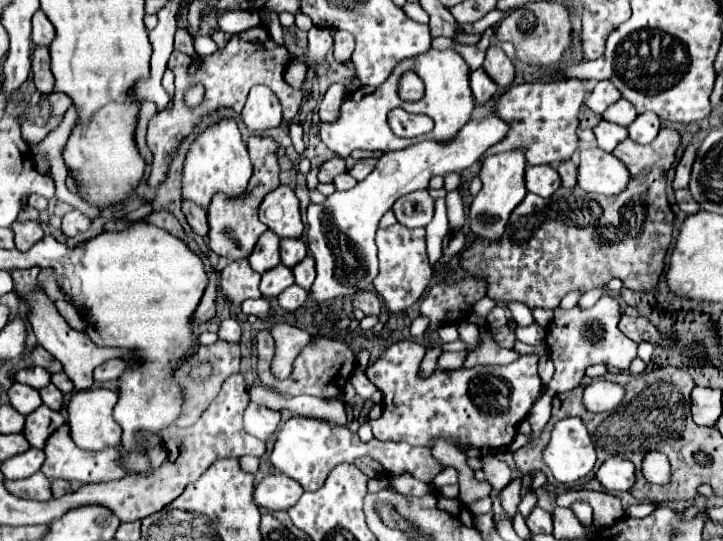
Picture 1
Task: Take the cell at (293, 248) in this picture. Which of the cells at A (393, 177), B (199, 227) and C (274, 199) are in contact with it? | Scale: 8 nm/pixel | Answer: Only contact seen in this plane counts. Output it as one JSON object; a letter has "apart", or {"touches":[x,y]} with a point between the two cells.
{"A":{"touches":[306,245]},"B":"apart","C":{"touches":[291,237]}}

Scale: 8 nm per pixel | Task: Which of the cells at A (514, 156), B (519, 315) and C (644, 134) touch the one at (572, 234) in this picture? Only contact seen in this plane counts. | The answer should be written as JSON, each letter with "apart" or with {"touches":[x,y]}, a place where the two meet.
{"A":{"touches":[505,226]},"B":{"touches":[520,302]},"C":{"touches":[644,144]}}

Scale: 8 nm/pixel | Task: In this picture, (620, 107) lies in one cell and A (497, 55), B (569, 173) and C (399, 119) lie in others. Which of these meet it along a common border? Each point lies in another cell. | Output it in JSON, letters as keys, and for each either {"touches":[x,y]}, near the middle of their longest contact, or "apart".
{"A":"apart","B":"apart","C":"apart"}

